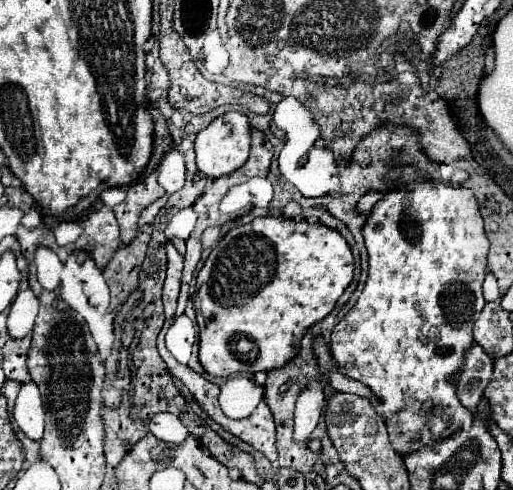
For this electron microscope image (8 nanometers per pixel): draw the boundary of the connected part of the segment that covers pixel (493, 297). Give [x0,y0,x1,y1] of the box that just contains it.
[483,273,497,301]

